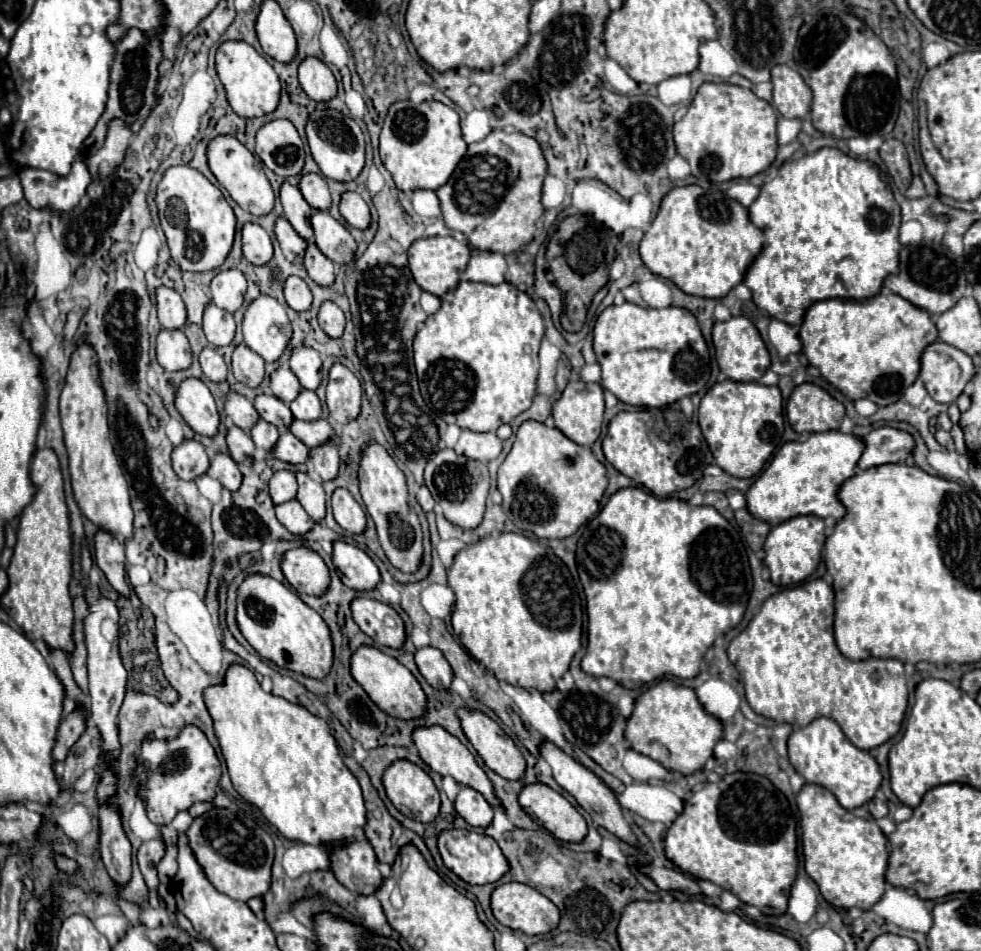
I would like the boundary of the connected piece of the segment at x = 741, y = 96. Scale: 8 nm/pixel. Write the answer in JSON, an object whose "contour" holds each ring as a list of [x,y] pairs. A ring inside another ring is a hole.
{"contour":[[[703,83],[689,111],[673,127],[675,147],[691,165],[697,179],[713,183],[753,177],[765,171],[777,155],[777,113],[771,103],[759,99],[751,89],[725,83]]]}

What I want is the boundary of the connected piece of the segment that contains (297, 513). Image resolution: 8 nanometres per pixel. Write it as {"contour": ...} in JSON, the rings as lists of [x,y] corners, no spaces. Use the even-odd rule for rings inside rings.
{"contour":[[[287,501],[283,505],[275,507],[277,519],[293,533],[293,535],[305,535],[315,525],[311,517],[307,517],[307,511],[297,501]]]}

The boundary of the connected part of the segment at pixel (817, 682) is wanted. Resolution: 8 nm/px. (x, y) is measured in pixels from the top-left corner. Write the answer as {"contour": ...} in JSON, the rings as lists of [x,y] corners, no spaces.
{"contour":[[[811,579],[811,581],[805,581],[805,583],[797,584],[793,589],[783,589],[775,595],[771,595],[759,609],[759,613],[751,619],[751,623],[731,641],[727,653],[729,653],[729,659],[731,663],[737,667],[737,671],[741,673],[743,677],[743,683],[745,683],[745,697],[747,697],[747,703],[751,705],[751,709],[767,719],[773,719],[773,721],[785,721],[793,727],[803,727],[807,723],[811,723],[813,719],[817,717],[829,717],[833,721],[837,721],[843,729],[843,733],[847,735],[847,739],[859,747],[859,749],[873,749],[873,747],[879,747],[881,743],[885,743],[887,739],[891,739],[893,735],[897,735],[899,727],[901,727],[901,721],[903,721],[903,715],[905,715],[905,709],[907,709],[907,685],[905,685],[905,671],[903,671],[903,663],[897,661],[897,659],[865,659],[865,661],[851,661],[847,657],[841,655],[841,651],[837,649],[835,645],[835,639],[833,639],[833,587],[823,581],[823,579]]]}

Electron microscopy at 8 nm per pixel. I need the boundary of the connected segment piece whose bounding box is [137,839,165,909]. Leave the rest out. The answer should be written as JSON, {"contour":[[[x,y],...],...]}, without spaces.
{"contour":[[[163,839],[145,841],[139,847],[139,853],[137,853],[137,863],[139,863],[139,869],[145,877],[145,883],[147,883],[147,889],[149,889],[149,905],[153,909],[159,907],[159,899],[157,899],[157,885],[159,885],[157,863],[163,859],[163,855],[165,855]]]}

